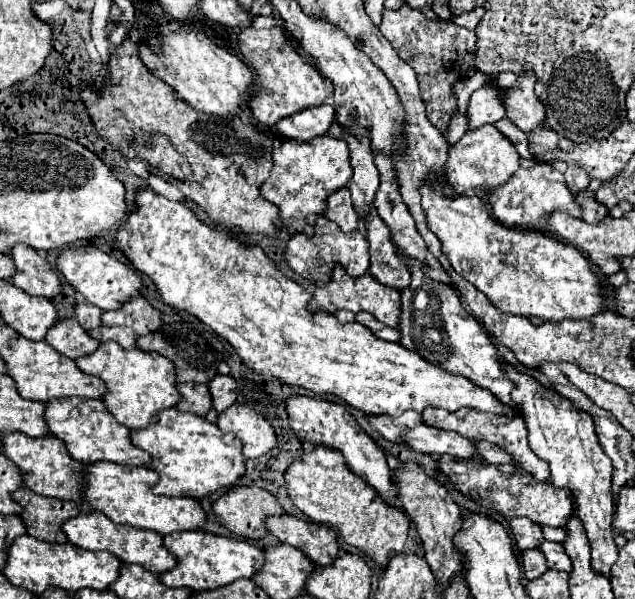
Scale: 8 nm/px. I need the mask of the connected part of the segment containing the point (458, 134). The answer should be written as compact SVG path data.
M459 111L453 119L451 119L451 123L449 123L449 131L447 131L447 135L445 135L445 141L449 143L449 145L453 145L455 141L459 141L461 137L463 137L463 133L468 130L468 121L465 119L465 115Z

